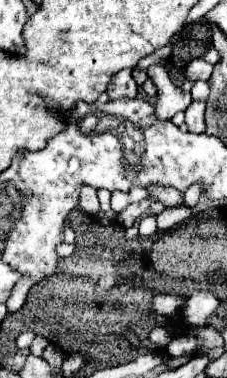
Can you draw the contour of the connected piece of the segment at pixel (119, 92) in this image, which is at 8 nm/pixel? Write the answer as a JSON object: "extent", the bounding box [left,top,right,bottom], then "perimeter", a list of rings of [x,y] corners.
{"extent":[107,69,139,101],"perimeter":[[[123,69],[121,73],[117,73],[115,77],[111,77],[109,87],[107,87],[107,97],[111,101],[127,97],[127,99],[135,99],[139,93],[139,87],[131,75],[131,69]]]}

